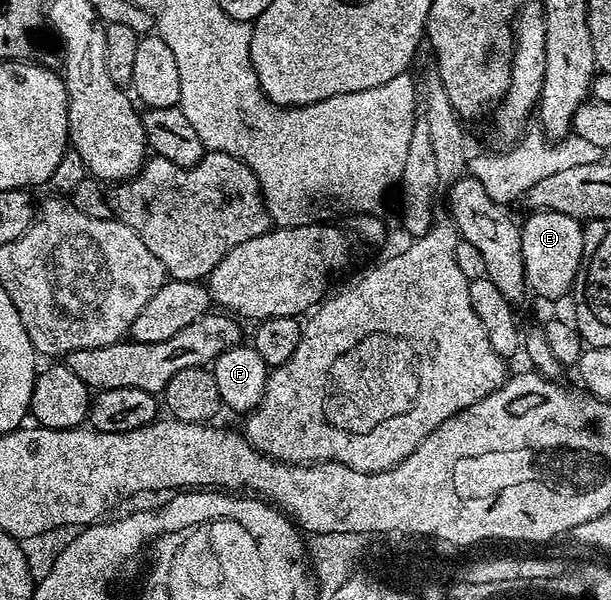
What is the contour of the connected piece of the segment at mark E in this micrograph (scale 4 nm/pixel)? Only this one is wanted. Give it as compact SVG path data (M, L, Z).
M538 210L520 223L521 251L525 265L525 285L541 298L561 298L570 293L581 267L583 226L580 221L562 212Z

